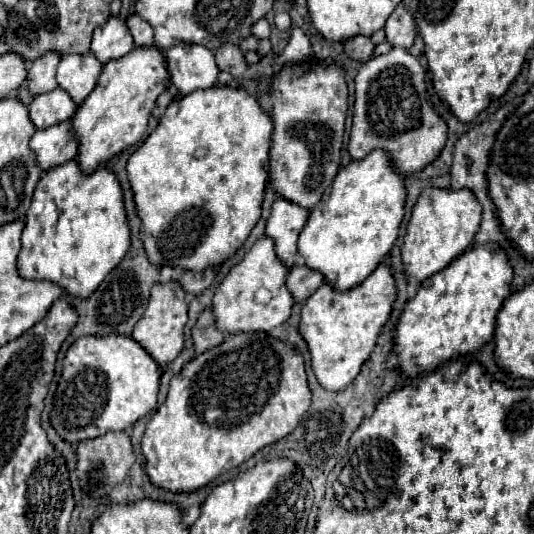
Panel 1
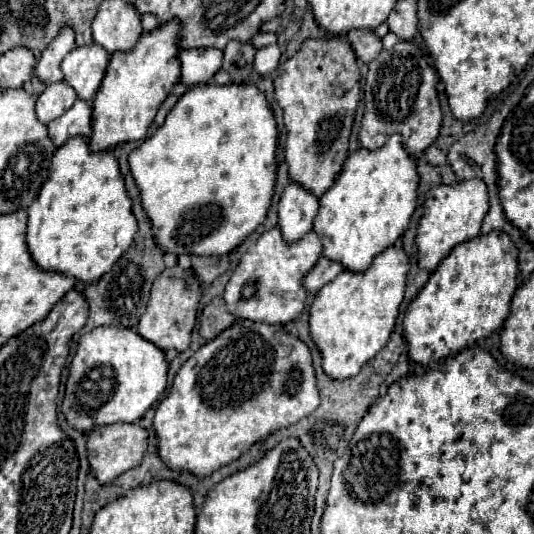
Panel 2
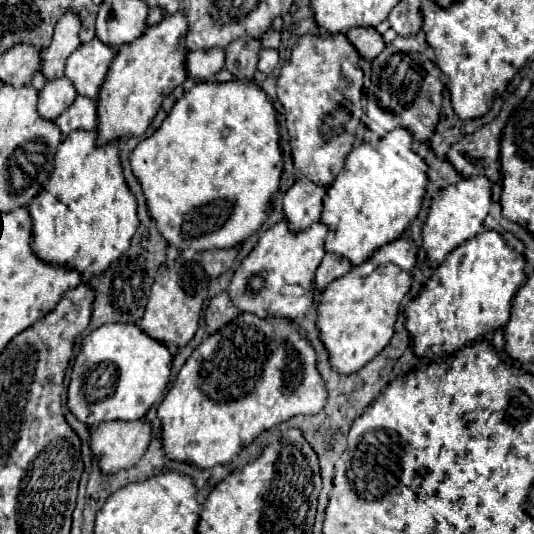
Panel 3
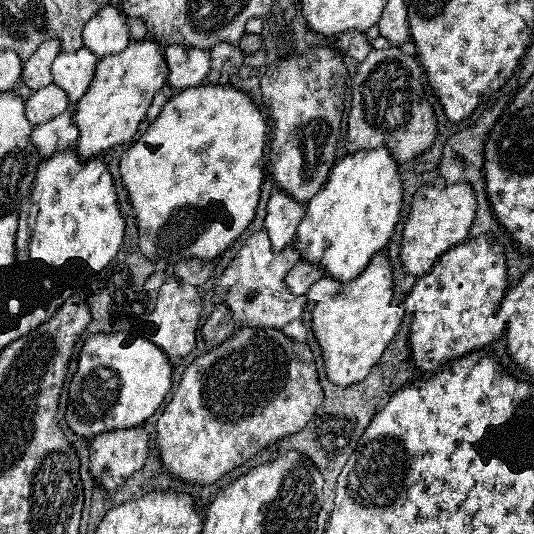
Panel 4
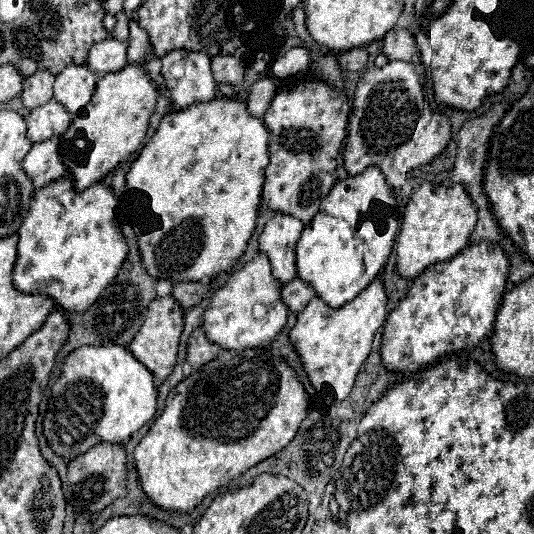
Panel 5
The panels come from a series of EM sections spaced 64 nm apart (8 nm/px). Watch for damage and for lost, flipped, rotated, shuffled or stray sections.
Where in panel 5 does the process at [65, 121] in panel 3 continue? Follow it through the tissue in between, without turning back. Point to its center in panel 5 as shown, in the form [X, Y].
[43, 165]

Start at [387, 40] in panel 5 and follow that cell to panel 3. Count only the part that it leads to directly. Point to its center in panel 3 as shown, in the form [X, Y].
[406, 18]

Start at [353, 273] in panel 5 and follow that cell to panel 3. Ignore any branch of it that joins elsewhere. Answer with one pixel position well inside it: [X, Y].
[381, 189]

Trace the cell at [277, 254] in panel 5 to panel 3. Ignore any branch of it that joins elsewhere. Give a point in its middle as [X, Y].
[303, 205]

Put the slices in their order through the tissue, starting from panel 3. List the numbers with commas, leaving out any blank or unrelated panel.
3, 2, 4, 1, 5

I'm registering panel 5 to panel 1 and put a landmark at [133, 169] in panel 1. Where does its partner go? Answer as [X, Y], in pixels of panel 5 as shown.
[132, 178]

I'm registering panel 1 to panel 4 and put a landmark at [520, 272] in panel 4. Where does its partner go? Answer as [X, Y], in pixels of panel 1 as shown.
[528, 272]

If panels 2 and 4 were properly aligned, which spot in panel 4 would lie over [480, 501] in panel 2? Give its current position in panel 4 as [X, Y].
[488, 501]

